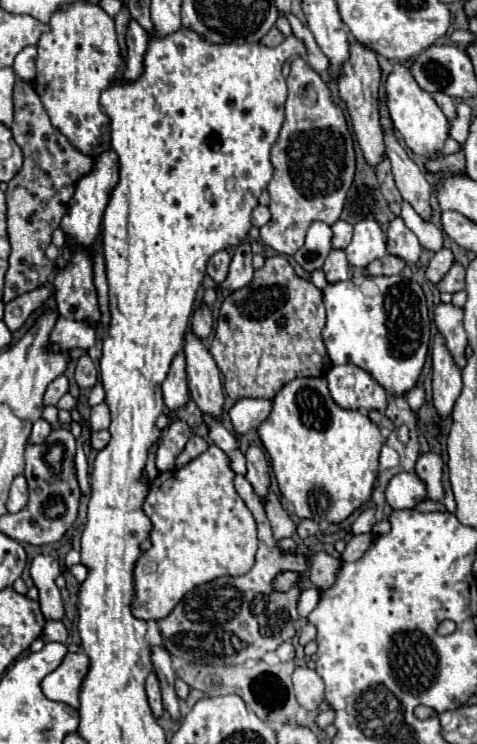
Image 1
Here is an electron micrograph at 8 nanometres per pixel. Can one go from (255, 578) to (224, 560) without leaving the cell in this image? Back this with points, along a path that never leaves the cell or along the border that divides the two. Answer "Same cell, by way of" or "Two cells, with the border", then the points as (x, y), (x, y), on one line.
Two cells, with the border (196, 588), (205, 582), (213, 581), (220, 577), (239, 577), (240, 575), (245, 575), (252, 569), (256, 558), (257, 534)

